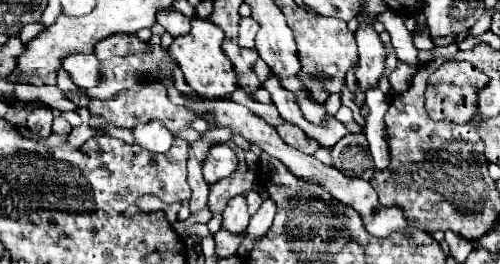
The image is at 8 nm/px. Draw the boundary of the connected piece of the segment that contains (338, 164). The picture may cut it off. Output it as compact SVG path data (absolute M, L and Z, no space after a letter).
M349 134L343 140L339 140L331 148L331 156L335 162L333 166L343 174L353 172L353 176L369 180L375 172L367 140L361 134Z

